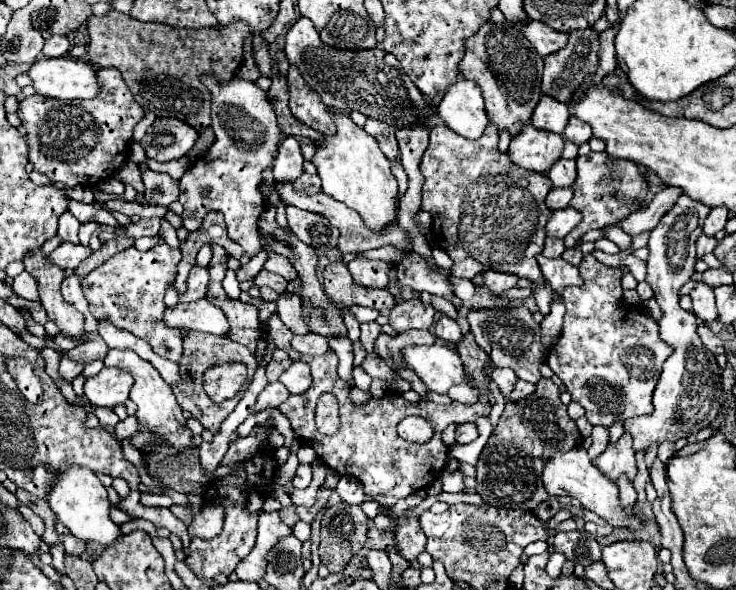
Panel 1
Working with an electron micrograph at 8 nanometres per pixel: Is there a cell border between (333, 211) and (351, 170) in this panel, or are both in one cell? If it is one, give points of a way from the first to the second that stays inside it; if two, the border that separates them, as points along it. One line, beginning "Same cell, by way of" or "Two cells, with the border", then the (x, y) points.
Two cells, with the border (322, 191), (337, 200), (337, 202), (342, 202), (357, 212), (370, 231), (380, 234), (396, 223)

